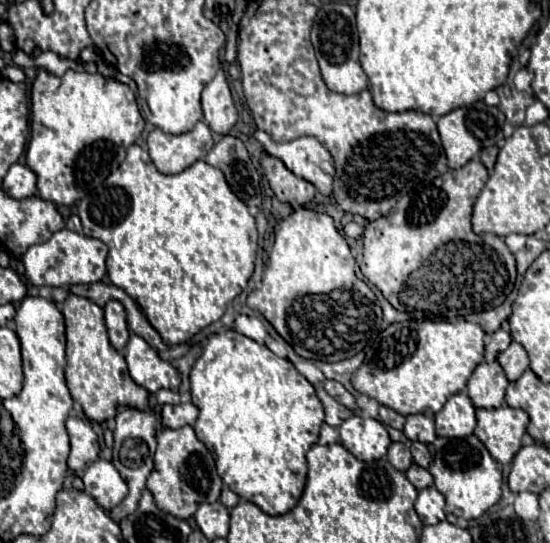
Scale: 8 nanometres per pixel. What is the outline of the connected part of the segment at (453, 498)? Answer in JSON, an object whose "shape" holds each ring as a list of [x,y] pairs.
{"shape":[[[476,435],[464,439],[442,439],[438,437],[434,443],[428,445],[432,461],[428,471],[434,477],[434,487],[446,497],[446,511],[464,517],[464,519],[478,519],[484,511],[488,511],[502,495],[502,473],[498,463],[490,457],[488,449],[478,441]]]}

